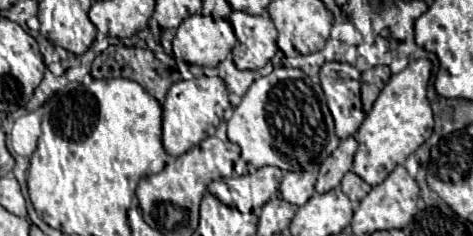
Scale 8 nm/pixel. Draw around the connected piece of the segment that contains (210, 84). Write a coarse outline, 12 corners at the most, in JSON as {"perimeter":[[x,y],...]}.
{"perimeter":[[181,80],[163,102],[163,146],[181,156],[213,136],[227,88]]}

